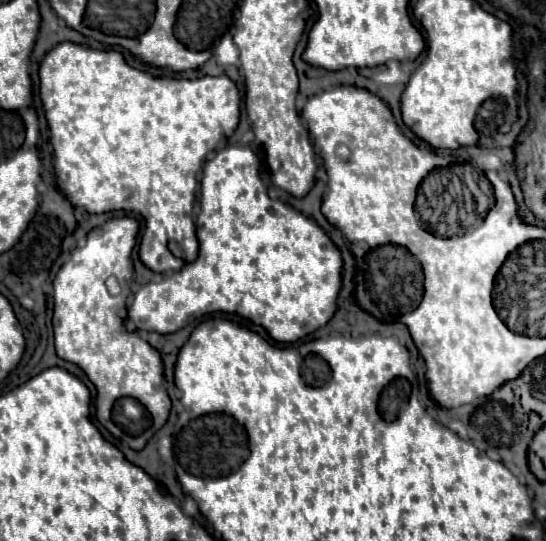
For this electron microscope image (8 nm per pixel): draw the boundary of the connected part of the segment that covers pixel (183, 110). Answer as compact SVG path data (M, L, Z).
M63 42L63 44L57 44L53 50L49 50L39 66L39 96L41 96L45 118L49 124L49 142L55 152L53 166L55 166L57 186L61 194L71 202L71 206L83 208L89 214L115 212L115 210L129 210L129 212L141 214L145 220L145 232L139 242L139 260L157 274L179 270L185 264L193 262L197 258L197 236L195 236L195 224L193 224L191 212L193 212L193 200L195 200L195 188L197 188L197 174L201 172L207 154L213 152L221 140L227 140L239 124L241 98L239 98L237 86L227 76L205 76L197 80L153 78L141 70L127 66L119 52L101 52L101 50L91 50L73 42Z

